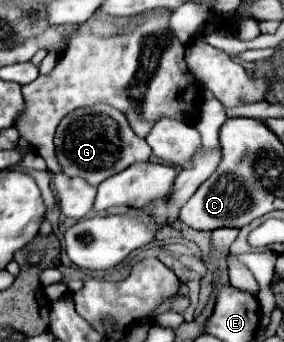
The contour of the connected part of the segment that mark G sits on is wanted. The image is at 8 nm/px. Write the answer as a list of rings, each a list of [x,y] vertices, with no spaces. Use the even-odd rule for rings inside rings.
[[[94,104],[86,108],[78,108],[60,120],[56,128],[56,158],[60,160],[62,174],[80,176],[88,180],[92,186],[98,186],[112,174],[126,170],[134,162],[144,162],[150,158],[152,150],[148,142],[136,136],[126,120],[126,116],[112,108],[110,104]]]

